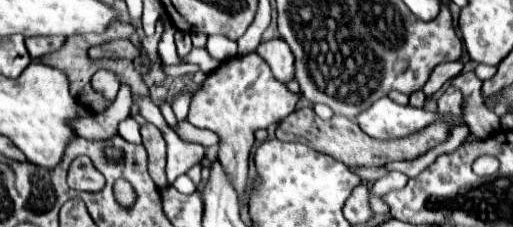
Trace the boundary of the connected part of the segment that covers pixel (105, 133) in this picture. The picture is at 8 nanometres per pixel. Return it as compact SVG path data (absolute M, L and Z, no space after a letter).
M120 86L120 96L112 102L112 106L100 114L100 116L86 116L80 122L76 122L76 130L80 130L80 136L86 140L108 140L118 134L118 124L128 118L130 112L130 90L128 86Z

